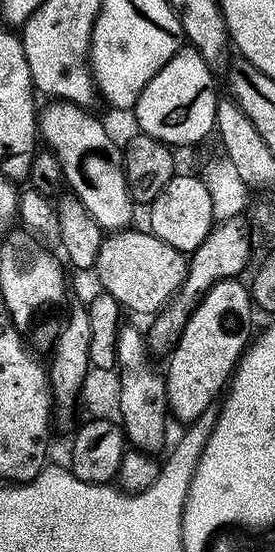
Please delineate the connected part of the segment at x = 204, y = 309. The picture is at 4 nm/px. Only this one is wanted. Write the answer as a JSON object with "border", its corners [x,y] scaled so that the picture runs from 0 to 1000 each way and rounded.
{"border":[[[811,504],[745,533],[676,583],[673,598],[611,647],[596,672],[618,752],[684,768],[724,757],[807,716],[920,603],[924,549],[909,524],[873,505]]]}

